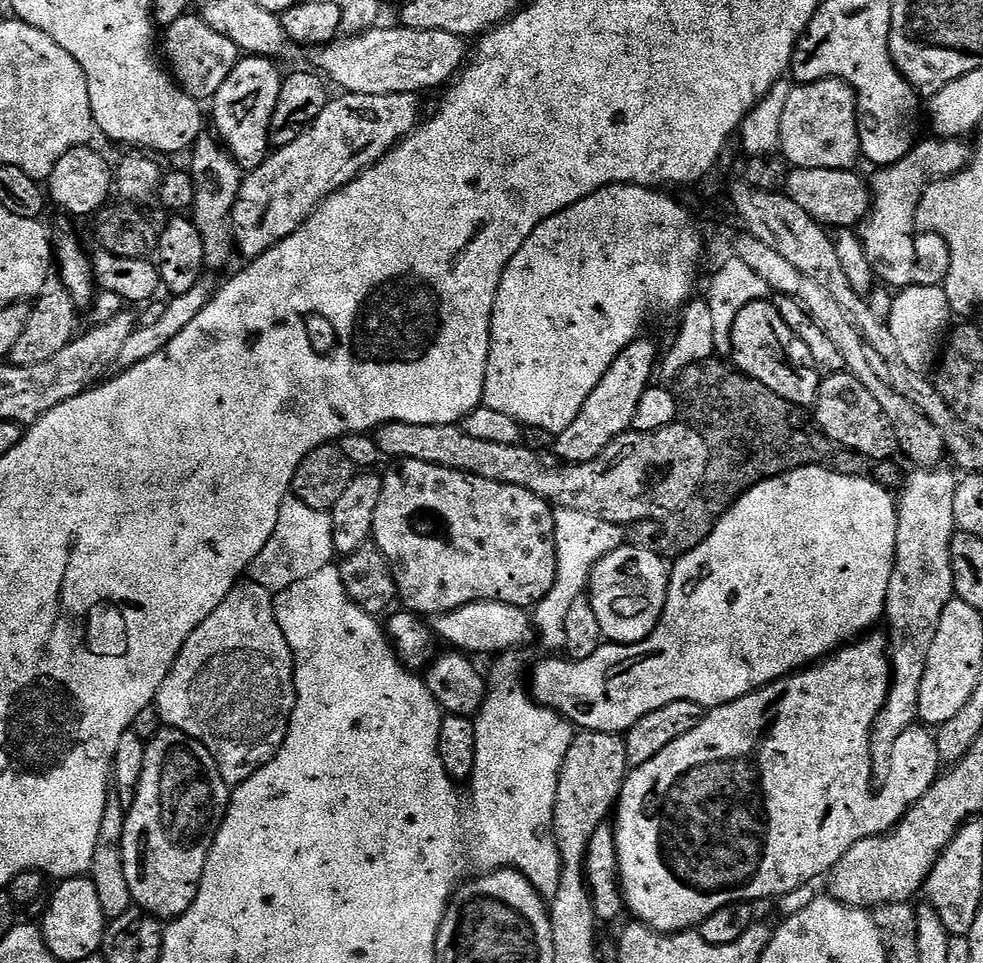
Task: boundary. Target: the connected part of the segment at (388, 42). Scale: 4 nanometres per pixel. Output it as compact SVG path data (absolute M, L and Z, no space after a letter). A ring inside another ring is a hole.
M384 27L344 34L331 44L313 47L311 67L323 73L333 85L336 83L340 90L354 94L425 94L431 88L443 89L457 79L470 52L469 45L468 48L464 45L465 37L446 34L446 30Z

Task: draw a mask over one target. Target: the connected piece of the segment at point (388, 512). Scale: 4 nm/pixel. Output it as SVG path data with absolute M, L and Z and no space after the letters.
M398 460L391 467L389 472L383 473L382 498L378 498L378 510L374 514L372 540L380 549L380 553L387 558L388 565L392 568L392 577L396 583L396 595L399 603L407 611L415 612L424 618L435 618L444 612L453 612L462 606L483 600L501 600L504 604L513 604L528 610L542 603L550 594L556 581L556 518L553 505L548 501L525 488L490 482L486 478L478 478L474 474L434 466L430 462Z

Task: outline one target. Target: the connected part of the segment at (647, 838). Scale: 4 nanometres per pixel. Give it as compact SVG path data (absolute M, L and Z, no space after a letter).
M868 634L863 638L857 639L855 642L835 651L831 656L799 671L793 672L790 676L783 676L781 680L776 680L773 684L767 684L765 688L757 688L755 692L746 694L742 698L738 698L729 704L721 704L719 708L713 708L701 720L698 727L690 730L690 734L682 734L682 738L678 738L678 742L670 742L670 746L666 746L666 750L662 750L662 754L658 754L654 758L650 758L650 762L646 762L642 766L631 769L628 777L624 779L624 785L620 791L620 801L616 803L614 809L614 827L616 829L616 849L618 850L618 860L620 866L620 886L624 890L624 903L629 913L633 912L635 919L639 923L647 924L649 928L653 928L656 932L687 932L689 930L699 929L700 923L706 918L710 918L715 912L722 911L726 906L737 904L738 902L746 902L747 900L767 900L775 901L777 898L784 897L792 891L798 890L804 883L808 883L812 878L819 876L827 877L834 865L838 862L838 858L842 858L842 854L846 854L846 850L850 850L850 846L854 842L858 842L862 838L870 838L871 836L881 836L902 819L907 812L918 802L918 798L922 798L922 794L926 794L926 790L930 790L930 786L934 786L936 777L941 775L942 761L940 759L940 751L936 742L935 735L927 727L913 726L902 730L902 735L898 737L898 742L894 742L894 750L890 758L890 774L882 781L884 792L880 792L875 796L872 793L872 784L874 785L874 777L872 775L872 759L870 758L870 734L872 733L872 723L878 718L878 714L882 710L882 706L888 697L890 690L890 682L892 681L892 665L888 659L888 642L883 635L872 636L876 634Z

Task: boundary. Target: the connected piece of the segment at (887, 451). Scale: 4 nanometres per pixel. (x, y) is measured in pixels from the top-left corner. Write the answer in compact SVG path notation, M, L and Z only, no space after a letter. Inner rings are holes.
M847 370L833 371L821 379L814 405L814 423L826 434L826 438L830 438L846 450L855 452L858 456L863 456L865 461L888 462L895 457L892 455L897 455L898 445L894 430L890 426L890 418L886 418L882 406L878 406L878 398L874 398L874 394L870 394L870 390L866 390L866 386L862 386L862 382L858 382L858 378L854 378Z

